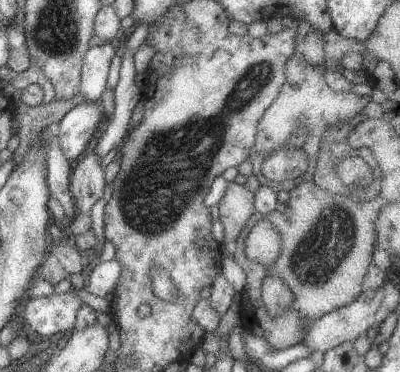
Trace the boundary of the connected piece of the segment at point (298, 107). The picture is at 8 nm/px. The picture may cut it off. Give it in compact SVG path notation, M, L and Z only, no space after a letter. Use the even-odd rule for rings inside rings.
M295 51L291 57L288 57L285 66L285 83L259 120L254 144L249 150L248 160L252 164L252 174L260 186L268 187L275 193L290 192L298 183L312 179L319 142L325 129L355 117L371 101L370 95L360 96L352 92L333 91L326 85L323 73L324 71L307 65L299 52ZM281 148L303 150L309 167L294 180L272 182L261 175L261 164L270 153Z

